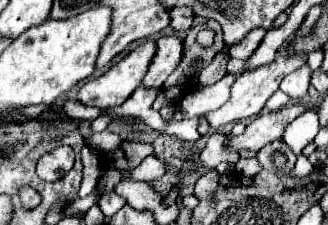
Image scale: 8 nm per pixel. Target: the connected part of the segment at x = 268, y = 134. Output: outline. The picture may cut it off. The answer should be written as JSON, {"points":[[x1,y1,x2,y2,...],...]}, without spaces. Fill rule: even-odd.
{"points":[[288,104,286,108,278,110,278,112,266,112,256,116,256,120,246,126,244,134,240,136,232,136,226,150,234,150,234,152,242,152,242,150,260,150,264,144,276,140,282,136,286,124,290,124,296,116,300,116,304,110,308,110,310,104]]}

